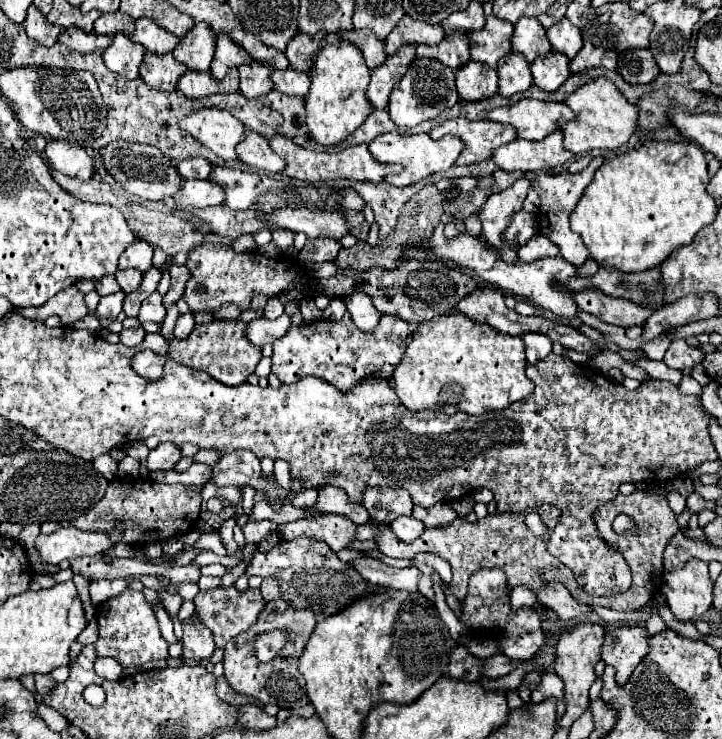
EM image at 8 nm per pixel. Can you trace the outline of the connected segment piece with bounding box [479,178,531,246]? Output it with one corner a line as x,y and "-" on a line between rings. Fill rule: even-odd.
521,178
513,186
509,186
507,190
487,198
483,210
479,212
485,240
489,240
495,246
501,244
499,236
509,226
513,214
523,208
523,200
527,198
529,188
531,188
531,180

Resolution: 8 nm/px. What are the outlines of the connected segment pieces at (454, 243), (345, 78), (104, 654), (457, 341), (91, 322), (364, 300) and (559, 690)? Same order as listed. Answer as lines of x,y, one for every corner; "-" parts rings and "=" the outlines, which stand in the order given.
443,224
437,226
437,230
433,232
433,240
431,242
425,242
423,248
429,252
429,246
431,246
431,252
435,256
439,256
441,260
449,260
453,264
459,264
459,266
465,266
469,270
473,270
479,278
483,278
485,282
491,282
507,292
513,292
515,296
521,296
521,298
529,298
533,302
537,302
539,306
559,314
559,316
569,316
573,318
577,314
577,304
573,302
569,290
565,288
555,288
551,286
553,280
557,282
567,282
567,278
571,278
577,272
577,266
575,264
569,264
567,260
563,260
563,256
555,256
555,258
539,258
531,264
525,264
521,260
517,260
517,264
507,264
503,262
495,252
487,250
483,240
481,238
473,238
469,234
461,234
453,240
447,240
443,236
=
339,38
337,44
329,42
317,52
309,74
311,74
311,90
305,98
309,134
321,146
335,146
343,142
349,134
353,134
373,110
365,94
369,84
369,68
365,66
359,48
355,44
349,44
349,40
=
127,588
123,590
123,594
113,596
99,604
97,624
99,624
99,640
95,642
97,658
115,658
123,668
143,666
145,662
167,658
167,642
161,638
155,612
151,604
145,600
143,592
=
463,314
435,316
419,324
401,362
393,372
395,392
407,410
439,410
445,414
485,414
503,410
527,398
533,382
525,376
525,344
489,324
477,324
=
87,314
85,318
77,320
73,326
79,328
79,330
89,330
89,332
97,332
97,330
101,330
101,322
99,322
99,318
93,316
93,314
=
351,292
349,296
345,296
345,304
347,304
347,312
351,314
353,322
357,328
361,330
373,330
381,318
381,314
375,310
371,298
363,292
=
547,672
541,676
541,684
533,690
531,694
531,702
543,702
547,698
555,698
557,700
557,720
561,718
561,714
565,712
565,698
563,698
563,680
555,674
555,672

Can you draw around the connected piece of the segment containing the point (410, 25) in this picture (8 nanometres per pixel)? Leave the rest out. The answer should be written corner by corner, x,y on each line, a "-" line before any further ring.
403,16
397,22
397,26
393,28
393,32
387,36
385,52
395,54
399,50
399,46
411,44
411,42
439,44
439,40
443,40
443,36
445,36
445,32
439,24
427,24
427,22
413,20
411,16

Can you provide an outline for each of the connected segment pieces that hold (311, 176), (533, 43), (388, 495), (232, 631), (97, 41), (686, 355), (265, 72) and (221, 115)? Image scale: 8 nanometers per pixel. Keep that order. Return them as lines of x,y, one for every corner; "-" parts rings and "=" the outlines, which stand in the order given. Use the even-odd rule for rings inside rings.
273,136
269,138
269,144
273,148
273,152
277,152
285,162
285,170
283,174
289,178
297,178
297,180
305,180
305,182
325,182
325,180
369,180
369,182
381,182
385,174
395,174
401,172
399,164
377,164
373,160
373,156
367,152
367,146
349,146
341,152
317,152
317,150
307,150
297,146
291,138
287,136
=
521,18
515,24
515,34
513,34
513,52
523,54
529,62
535,60
535,56
545,54
551,50
551,44
545,36
545,28
539,24
537,18
=
367,488
363,492
363,506
373,520
391,524
397,516
411,516
413,500
405,488
=
219,586
211,590
200,591
193,602
203,624
213,630
217,648
223,648
239,632
245,632
247,628
251,628
251,624
255,624
257,616
265,608
265,600
259,588
247,588
245,592
239,592
235,586
=
67,28
59,38
69,50
91,54
95,50
105,50
111,44
111,36
95,36
95,32
83,32
81,28
=
673,340
665,352
663,362
673,370
685,370
701,364
703,356
705,352
701,348
689,346
685,340
=
251,62
251,64
245,64
245,66
239,66
239,80
241,80
241,94
247,96
247,98
257,98
257,96
265,96
273,84
271,84
271,78
269,74
273,72
273,68
269,64
263,64
263,62
=
201,108
183,116
179,128
189,132
205,148
213,150
223,160
237,160
235,144
243,140
243,124
235,120
227,110

